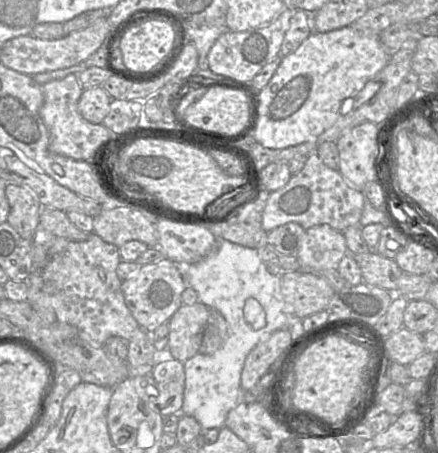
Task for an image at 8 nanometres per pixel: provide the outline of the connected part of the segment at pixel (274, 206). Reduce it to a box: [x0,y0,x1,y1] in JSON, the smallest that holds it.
[262,152,366,232]

